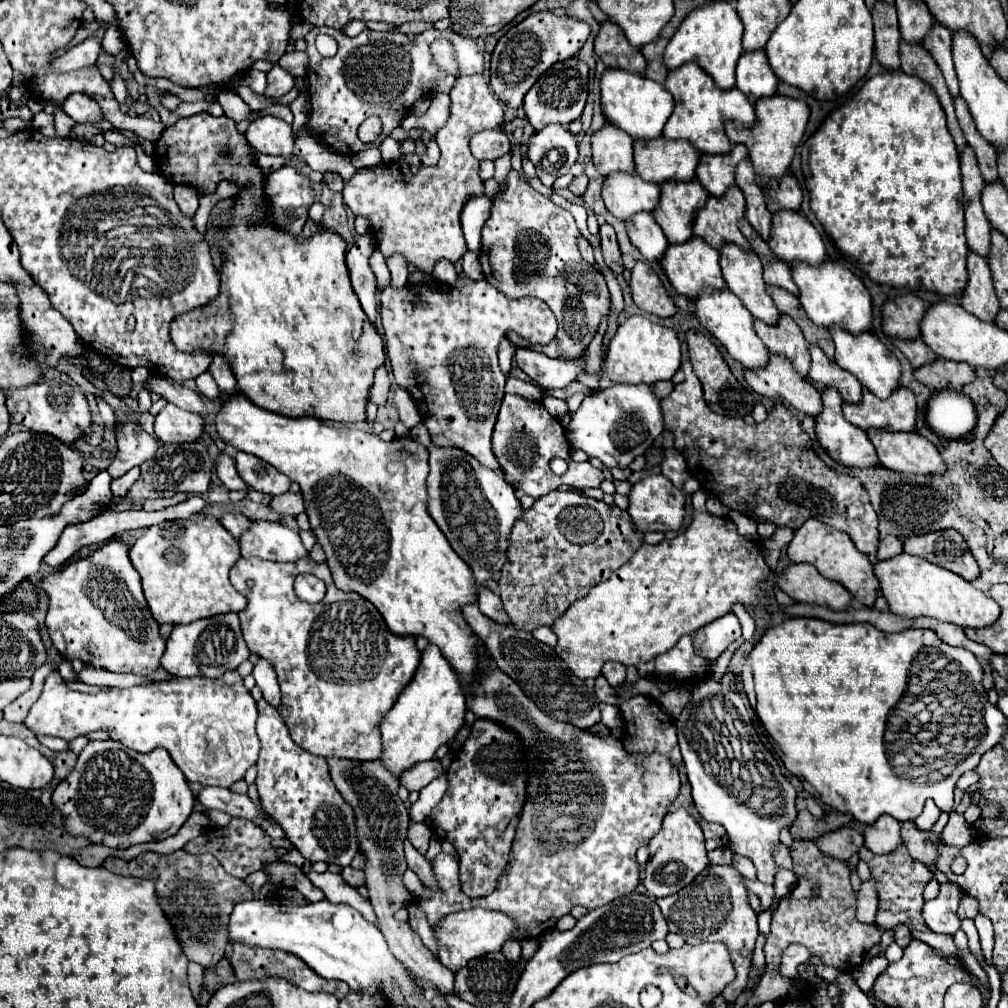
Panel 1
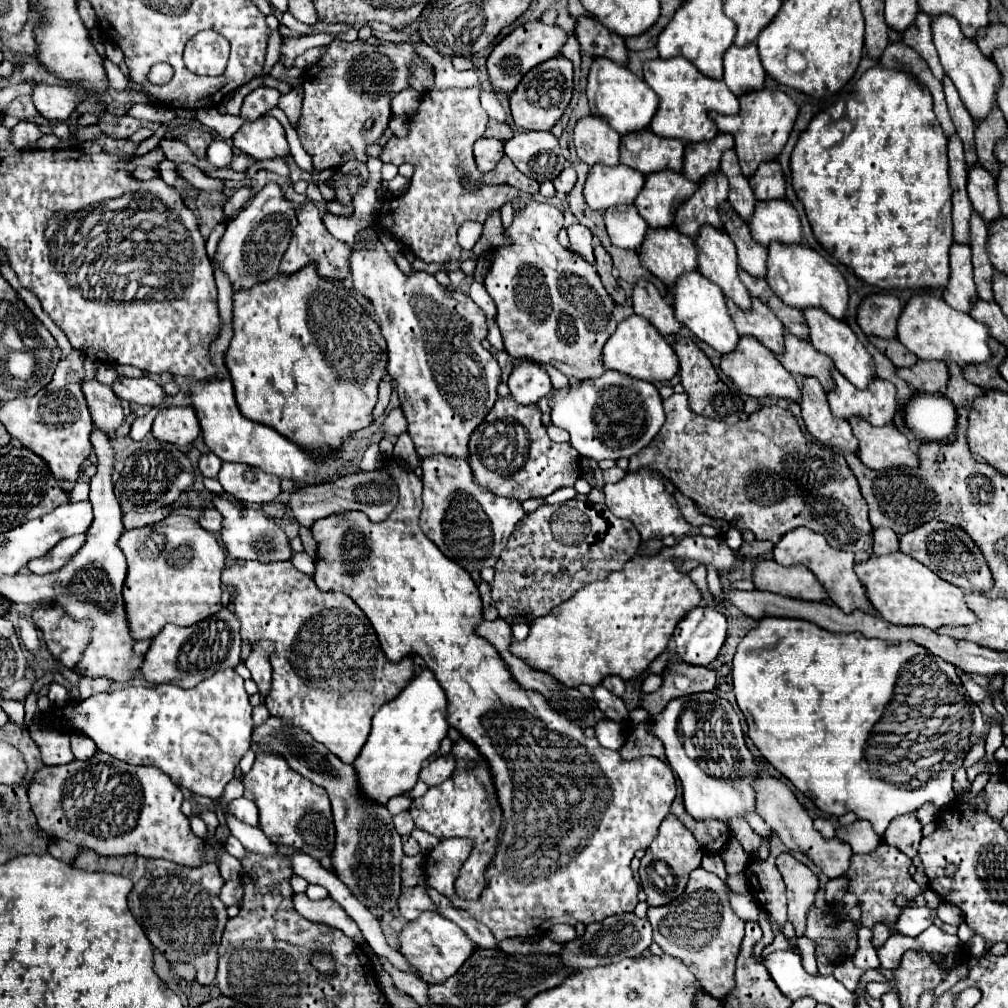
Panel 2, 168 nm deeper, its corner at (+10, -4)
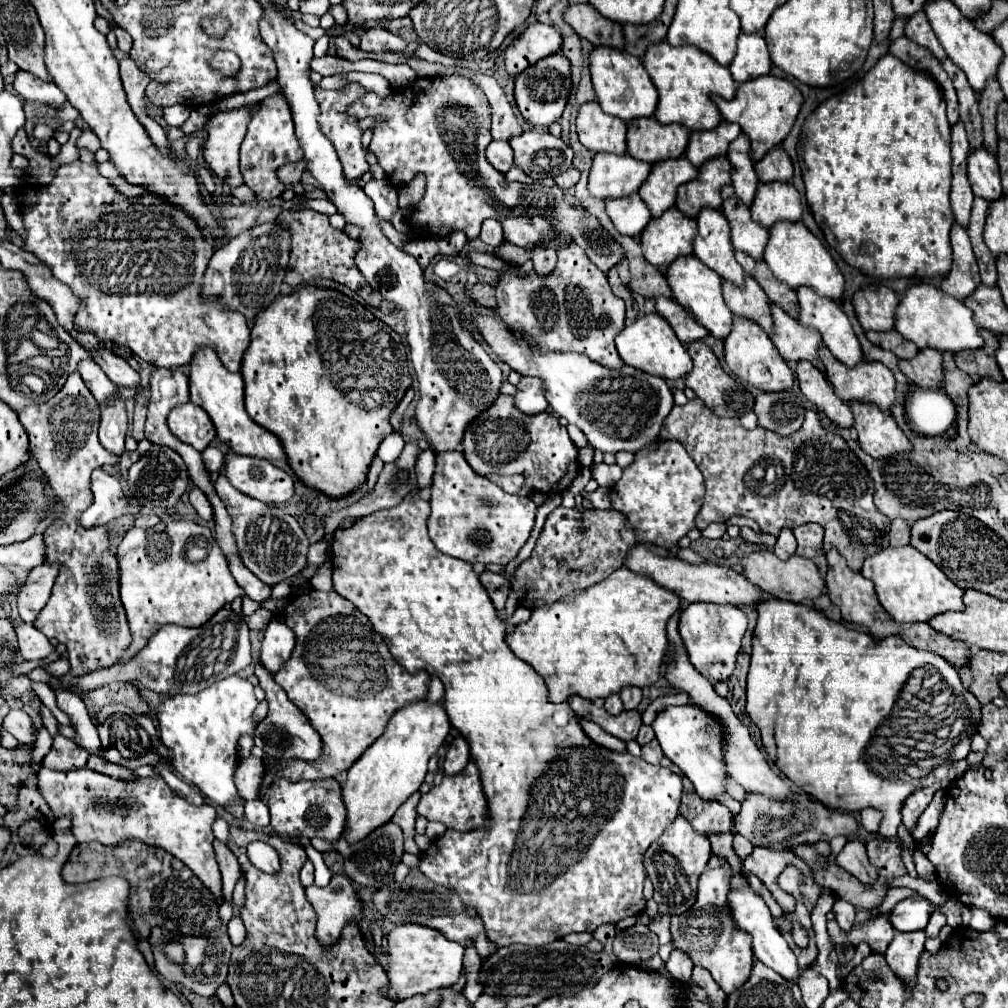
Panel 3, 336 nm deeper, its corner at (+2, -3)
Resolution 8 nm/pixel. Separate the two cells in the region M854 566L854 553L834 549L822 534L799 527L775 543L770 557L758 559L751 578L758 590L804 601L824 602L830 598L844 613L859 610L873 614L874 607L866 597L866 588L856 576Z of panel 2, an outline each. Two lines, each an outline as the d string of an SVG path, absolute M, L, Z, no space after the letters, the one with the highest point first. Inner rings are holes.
M799 527L788 531L786 535L782 536L782 539L775 543L771 556L773 561L776 561L779 565L786 567L803 566L810 569L819 579L819 583L822 583L822 586L826 589L830 600L840 607L844 613L852 613L855 610L869 614L875 613L872 603L866 597L866 588L854 571L854 553L834 549L822 534L811 531L807 527Z
M772 556L758 559L751 577L758 590L804 601L824 602L829 595L814 573L803 566L782 566Z

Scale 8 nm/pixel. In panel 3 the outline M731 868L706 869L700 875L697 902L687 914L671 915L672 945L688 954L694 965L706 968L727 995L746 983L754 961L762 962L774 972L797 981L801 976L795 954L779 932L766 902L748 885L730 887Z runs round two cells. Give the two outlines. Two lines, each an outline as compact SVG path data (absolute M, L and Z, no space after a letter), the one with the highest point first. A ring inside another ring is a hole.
M731 868L706 869L700 875L697 902L687 914L671 915L672 945L688 954L694 965L706 968L727 995L746 983L753 970L755 956L750 934L736 927L728 906L728 891L734 872Z
M740 885L731 887L728 891L728 906L730 907L730 915L736 927L745 931L752 937L752 948L755 960L762 962L774 972L786 978L786 980L797 981L801 976L801 969L798 967L795 954L792 953L790 947L779 932L778 922L772 918L766 902L761 896L756 894L748 885Z

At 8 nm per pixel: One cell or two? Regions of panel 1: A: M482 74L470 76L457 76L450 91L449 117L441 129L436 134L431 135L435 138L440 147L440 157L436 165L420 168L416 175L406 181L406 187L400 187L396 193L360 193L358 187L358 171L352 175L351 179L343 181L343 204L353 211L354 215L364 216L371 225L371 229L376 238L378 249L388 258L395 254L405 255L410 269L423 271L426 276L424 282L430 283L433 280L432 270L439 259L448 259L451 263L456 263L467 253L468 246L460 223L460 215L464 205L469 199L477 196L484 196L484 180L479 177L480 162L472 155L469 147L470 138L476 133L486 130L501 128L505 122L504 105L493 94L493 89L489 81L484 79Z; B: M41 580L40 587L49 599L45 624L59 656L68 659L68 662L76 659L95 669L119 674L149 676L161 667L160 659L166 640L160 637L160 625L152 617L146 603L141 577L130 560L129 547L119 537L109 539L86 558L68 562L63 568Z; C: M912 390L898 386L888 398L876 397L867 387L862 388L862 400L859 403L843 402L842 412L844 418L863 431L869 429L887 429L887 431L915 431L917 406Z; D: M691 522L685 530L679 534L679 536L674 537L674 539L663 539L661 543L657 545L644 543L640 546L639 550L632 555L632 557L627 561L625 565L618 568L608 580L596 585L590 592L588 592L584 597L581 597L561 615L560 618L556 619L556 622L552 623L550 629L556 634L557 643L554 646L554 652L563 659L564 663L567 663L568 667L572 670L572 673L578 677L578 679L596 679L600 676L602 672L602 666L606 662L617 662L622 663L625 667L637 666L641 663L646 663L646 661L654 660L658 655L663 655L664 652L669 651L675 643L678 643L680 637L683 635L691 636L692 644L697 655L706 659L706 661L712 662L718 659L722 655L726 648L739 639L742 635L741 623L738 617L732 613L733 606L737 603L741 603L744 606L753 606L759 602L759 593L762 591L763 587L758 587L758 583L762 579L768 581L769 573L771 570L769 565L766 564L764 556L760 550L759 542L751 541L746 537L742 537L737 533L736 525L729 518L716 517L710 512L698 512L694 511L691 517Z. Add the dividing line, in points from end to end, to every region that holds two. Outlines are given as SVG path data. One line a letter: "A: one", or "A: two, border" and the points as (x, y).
A: one
B: one
C: one
D: two, border (731, 612), (728, 611), (718, 618), (706, 622), (690, 635)

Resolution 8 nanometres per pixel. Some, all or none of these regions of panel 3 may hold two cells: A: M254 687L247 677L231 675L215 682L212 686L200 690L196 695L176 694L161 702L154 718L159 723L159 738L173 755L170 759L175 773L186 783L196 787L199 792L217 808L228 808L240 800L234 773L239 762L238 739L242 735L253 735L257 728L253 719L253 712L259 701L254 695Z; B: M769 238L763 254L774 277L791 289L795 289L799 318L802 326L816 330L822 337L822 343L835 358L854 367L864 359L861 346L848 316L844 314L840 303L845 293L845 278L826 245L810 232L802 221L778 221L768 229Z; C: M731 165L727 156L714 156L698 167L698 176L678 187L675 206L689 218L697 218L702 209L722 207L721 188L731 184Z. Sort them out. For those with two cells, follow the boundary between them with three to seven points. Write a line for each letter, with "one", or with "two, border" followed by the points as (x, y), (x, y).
A: one
B: two, border (795, 289), (800, 285), (806, 285), (816, 293), (839, 302)
C: one

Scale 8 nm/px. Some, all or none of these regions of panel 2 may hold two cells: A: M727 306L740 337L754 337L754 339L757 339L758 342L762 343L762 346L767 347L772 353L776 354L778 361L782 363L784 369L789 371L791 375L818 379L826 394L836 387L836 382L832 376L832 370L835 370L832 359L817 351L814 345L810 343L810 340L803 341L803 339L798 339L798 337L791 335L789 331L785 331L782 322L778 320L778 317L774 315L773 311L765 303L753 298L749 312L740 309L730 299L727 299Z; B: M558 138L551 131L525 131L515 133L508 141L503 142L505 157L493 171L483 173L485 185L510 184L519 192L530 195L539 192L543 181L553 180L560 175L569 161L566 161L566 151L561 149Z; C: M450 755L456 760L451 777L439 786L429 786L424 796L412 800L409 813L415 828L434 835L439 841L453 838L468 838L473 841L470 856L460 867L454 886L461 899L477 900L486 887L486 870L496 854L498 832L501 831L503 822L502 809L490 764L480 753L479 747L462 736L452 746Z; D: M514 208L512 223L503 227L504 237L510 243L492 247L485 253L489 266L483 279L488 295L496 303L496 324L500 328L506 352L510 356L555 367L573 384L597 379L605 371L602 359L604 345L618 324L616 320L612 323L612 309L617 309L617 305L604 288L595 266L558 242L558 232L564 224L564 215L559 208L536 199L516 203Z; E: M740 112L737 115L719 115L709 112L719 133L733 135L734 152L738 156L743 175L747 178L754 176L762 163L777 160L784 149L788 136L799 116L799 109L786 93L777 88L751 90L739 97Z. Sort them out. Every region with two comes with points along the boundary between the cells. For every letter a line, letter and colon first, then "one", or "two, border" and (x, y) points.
A: two, border (785, 331), (783, 334), (784, 349), (776, 355)
B: two, border (505, 157), (519, 170), (540, 184)
C: one
D: one
E: one

